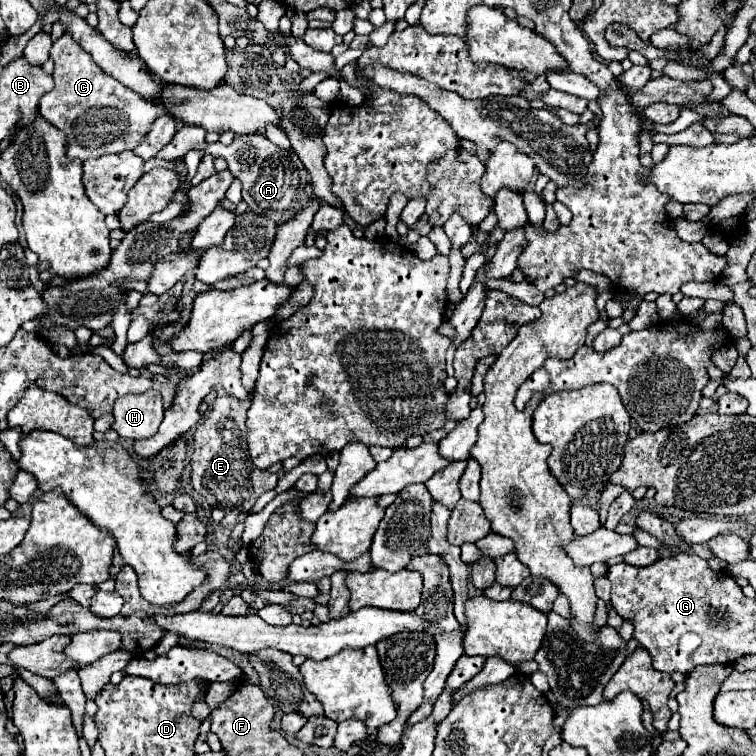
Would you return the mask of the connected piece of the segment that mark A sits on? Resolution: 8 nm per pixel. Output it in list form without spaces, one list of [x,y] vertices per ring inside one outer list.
[[[260,134],[250,136],[234,136],[232,144],[224,146],[220,142],[206,144],[206,154],[220,156],[228,162],[230,172],[242,180],[242,198],[250,206],[252,212],[272,218],[276,224],[290,220],[298,210],[306,206],[304,186],[308,184],[308,172],[304,164],[298,160],[298,154],[292,150],[284,150]]]

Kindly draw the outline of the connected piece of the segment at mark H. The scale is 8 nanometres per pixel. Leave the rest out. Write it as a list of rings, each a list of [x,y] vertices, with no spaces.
[[[148,390],[138,396],[124,396],[114,404],[112,428],[120,438],[150,438],[158,432],[164,418],[162,396],[158,390]]]

